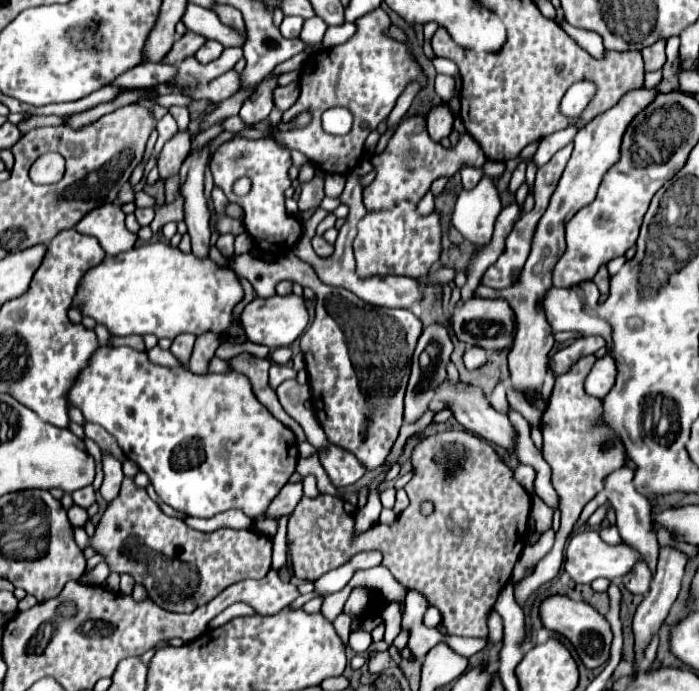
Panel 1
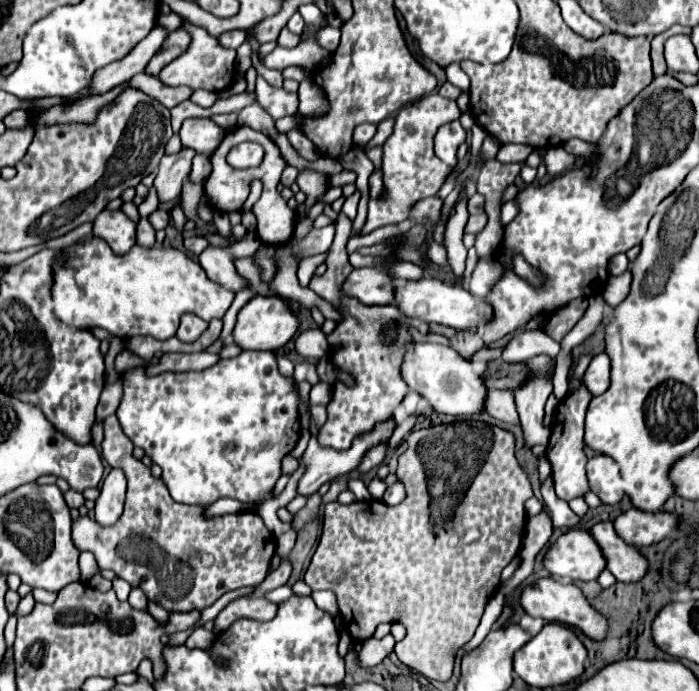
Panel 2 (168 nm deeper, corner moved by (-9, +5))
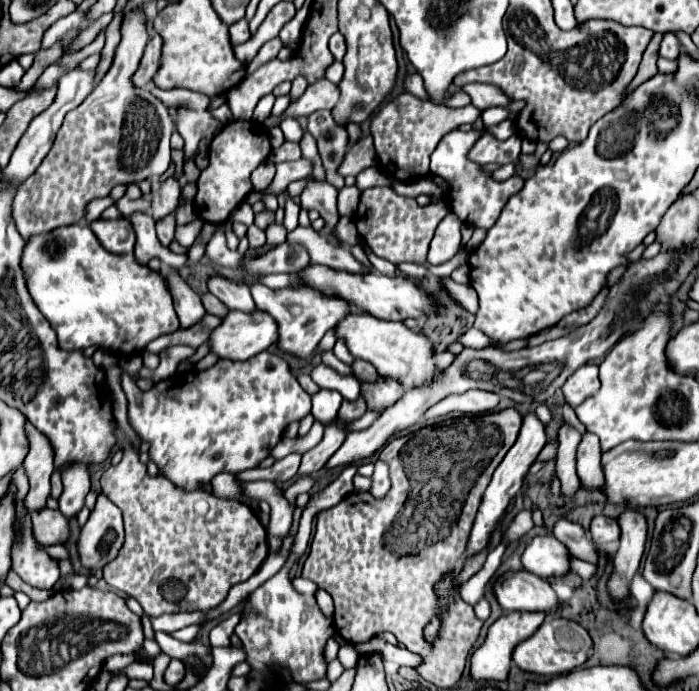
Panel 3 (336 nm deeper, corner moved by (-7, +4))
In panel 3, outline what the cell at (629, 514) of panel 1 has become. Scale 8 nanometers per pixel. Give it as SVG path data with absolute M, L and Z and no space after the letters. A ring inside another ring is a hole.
M582 434L582 440L578 444L578 476L580 480L592 488L592 490L600 490L602 488L602 464L600 464L600 442L596 434Z

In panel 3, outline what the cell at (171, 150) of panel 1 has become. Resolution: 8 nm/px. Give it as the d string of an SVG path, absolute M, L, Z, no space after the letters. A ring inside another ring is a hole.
M168 178L166 182L152 180L152 218L158 220L166 214L172 214L178 206L180 186L174 178Z

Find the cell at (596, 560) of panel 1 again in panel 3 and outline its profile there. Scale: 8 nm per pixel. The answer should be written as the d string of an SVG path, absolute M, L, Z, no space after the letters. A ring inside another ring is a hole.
M534 536L524 548L522 566L540 578L562 576L570 572L570 554L554 536Z

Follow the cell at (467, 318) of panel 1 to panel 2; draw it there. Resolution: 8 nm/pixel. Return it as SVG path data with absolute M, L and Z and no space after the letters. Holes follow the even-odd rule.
M424 277L420 281L406 281L398 285L394 305L410 319L422 319L426 323L440 323L440 325L448 325L460 331L482 329L488 321L492 321L490 317L494 315L494 309L486 303L486 299L476 297L462 287L452 287L430 277Z

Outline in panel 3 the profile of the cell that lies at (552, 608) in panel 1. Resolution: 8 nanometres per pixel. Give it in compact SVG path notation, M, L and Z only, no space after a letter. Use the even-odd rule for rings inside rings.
M528 570L506 572L500 576L500 580L494 582L492 588L498 604L506 612L548 612L552 606L560 604L552 586Z

